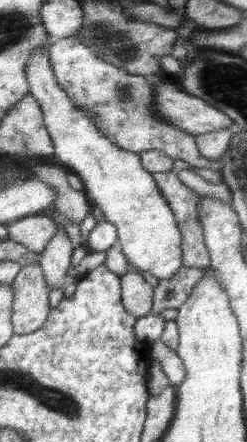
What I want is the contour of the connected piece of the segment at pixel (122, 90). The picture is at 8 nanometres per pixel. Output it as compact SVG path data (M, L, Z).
M75 36L65 37L48 47L50 64L59 86L73 98L73 104L85 108L109 140L119 148L140 154L153 149L161 150L173 159L182 159L191 166L220 171L223 159L209 160L199 154L195 136L180 131L152 115L151 102L155 84L159 80L151 75L129 75L111 63L105 63Z

